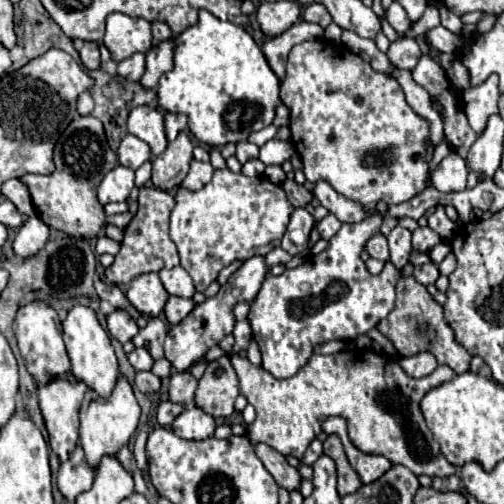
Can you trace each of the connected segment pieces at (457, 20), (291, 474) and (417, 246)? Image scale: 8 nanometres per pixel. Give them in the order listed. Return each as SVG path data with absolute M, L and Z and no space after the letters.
M441 6L439 9L441 25L449 29L457 35L461 35L463 23L461 18L451 13L446 6Z
M254 444L254 452L260 456L262 464L264 464L264 466L268 468L268 472L274 476L274 480L278 482L278 486L286 488L288 492L300 490L302 476L300 476L300 472L298 472L298 468L290 466L280 452L276 452L274 448L268 448L266 444Z
M428 226L426 228L416 228L414 232L412 232L412 248L414 250L418 250L418 252L428 252L430 248L434 248L438 242L442 242L442 238L434 232L434 230L430 230Z

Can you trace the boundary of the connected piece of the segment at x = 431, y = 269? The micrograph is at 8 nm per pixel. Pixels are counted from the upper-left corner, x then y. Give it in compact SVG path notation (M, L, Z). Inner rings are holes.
M432 262L414 268L414 278L416 278L420 284L424 284L424 286L434 284L434 282L438 280L438 276L440 276L440 272L438 272L438 268L436 268Z

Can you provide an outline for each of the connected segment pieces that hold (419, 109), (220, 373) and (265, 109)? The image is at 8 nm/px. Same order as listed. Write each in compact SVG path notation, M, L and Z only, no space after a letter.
M392 68L392 74L394 74L394 78L398 80L398 84L402 86L404 96L406 96L406 102L412 106L412 110L414 110L420 118L424 118L424 120L428 122L432 146L438 146L438 144L444 140L442 120L440 120L440 114L432 108L432 102L430 102L428 92L424 92L424 88L420 88L420 86L412 80L412 74L410 74L408 70Z
M220 356L218 360L208 362L204 376L198 380L196 406L214 418L226 418L234 412L234 400L238 394L238 376L230 364L230 358Z
M208 10L198 12L198 22L174 36L174 68L160 78L158 104L166 112L180 112L188 116L190 132L208 146L224 146L228 142L240 142L250 132L262 130L272 124L274 110L280 104L280 82L270 70L260 46L254 38L232 22L222 22Z

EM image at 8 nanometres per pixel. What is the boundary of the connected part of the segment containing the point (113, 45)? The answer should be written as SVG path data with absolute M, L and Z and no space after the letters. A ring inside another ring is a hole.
M114 12L106 18L104 46L110 50L114 62L122 62L136 52L146 54L152 48L150 22Z

